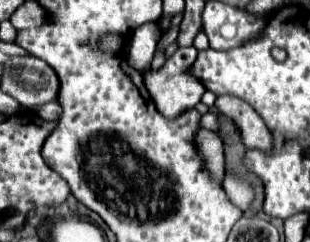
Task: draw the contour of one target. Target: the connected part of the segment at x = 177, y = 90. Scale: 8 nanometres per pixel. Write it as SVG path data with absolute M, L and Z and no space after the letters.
M178 47L162 69L146 71L143 74L144 84L155 102L156 109L168 119L175 119L186 110L196 107L204 95L202 83L198 79L192 79L192 75L184 75L184 71L194 63L196 55L196 47Z

